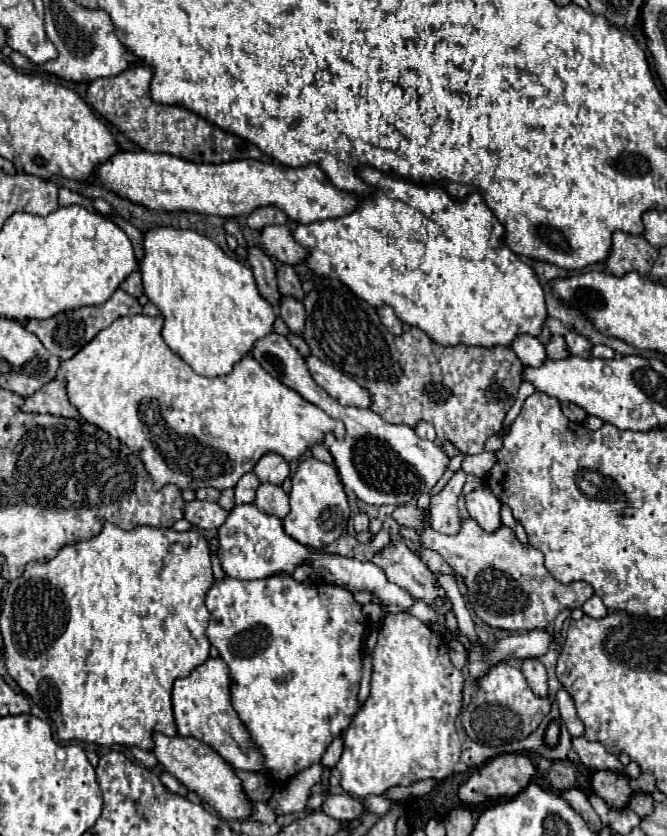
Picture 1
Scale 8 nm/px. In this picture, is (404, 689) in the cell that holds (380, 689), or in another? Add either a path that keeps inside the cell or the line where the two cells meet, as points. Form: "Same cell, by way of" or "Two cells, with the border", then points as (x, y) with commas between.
Same cell, by way of (392, 688)

